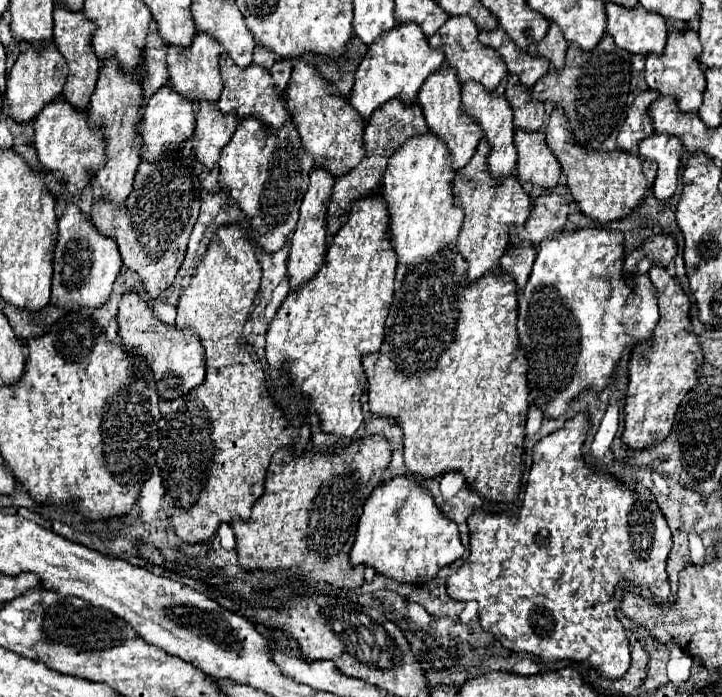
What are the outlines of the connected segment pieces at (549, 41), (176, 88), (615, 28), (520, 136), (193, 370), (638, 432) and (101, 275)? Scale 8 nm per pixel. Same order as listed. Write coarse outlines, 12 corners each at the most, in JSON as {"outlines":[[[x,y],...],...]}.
{"outlines":[[[553,24],[535,52],[549,60],[551,70],[561,70],[567,42]],[[205,34],[167,50],[167,84],[195,106],[223,90],[221,46]],[[607,4],[607,34],[631,54],[663,54],[665,18]],[[515,130],[517,180],[549,190],[561,168],[543,132]],[[137,294],[119,302],[119,340],[175,400],[205,380],[199,338],[161,324]],[[649,270],[661,318],[629,360],[629,452],[669,436],[703,352],[677,278]],[[75,204],[59,218],[55,306],[101,308],[121,270]]]}

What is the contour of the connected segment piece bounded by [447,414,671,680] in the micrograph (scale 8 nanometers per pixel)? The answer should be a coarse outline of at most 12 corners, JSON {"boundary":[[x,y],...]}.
{"boundary":[[541,438],[447,578],[505,648],[629,670],[619,582],[669,604],[647,488]]}

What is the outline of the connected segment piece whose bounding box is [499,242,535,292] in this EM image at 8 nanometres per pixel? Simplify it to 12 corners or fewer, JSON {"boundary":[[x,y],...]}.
{"boundary":[[529,242],[509,246],[499,268],[513,276],[517,290],[527,284],[535,248]]}

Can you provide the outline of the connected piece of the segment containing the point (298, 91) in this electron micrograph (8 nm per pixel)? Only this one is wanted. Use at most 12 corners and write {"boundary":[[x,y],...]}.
{"boundary":[[297,60],[283,100],[331,176],[363,158],[365,120]]}

